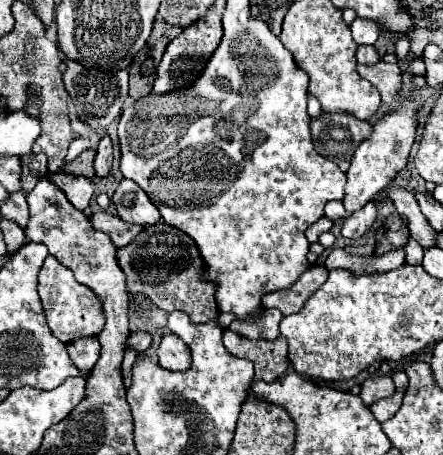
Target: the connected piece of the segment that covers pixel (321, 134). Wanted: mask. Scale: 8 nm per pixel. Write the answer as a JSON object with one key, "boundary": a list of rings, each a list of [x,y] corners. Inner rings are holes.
{"boundary":[[[322,111],[320,117],[310,121],[314,149],[334,163],[350,159],[370,131],[372,125],[368,121],[360,121],[346,111]]]}

